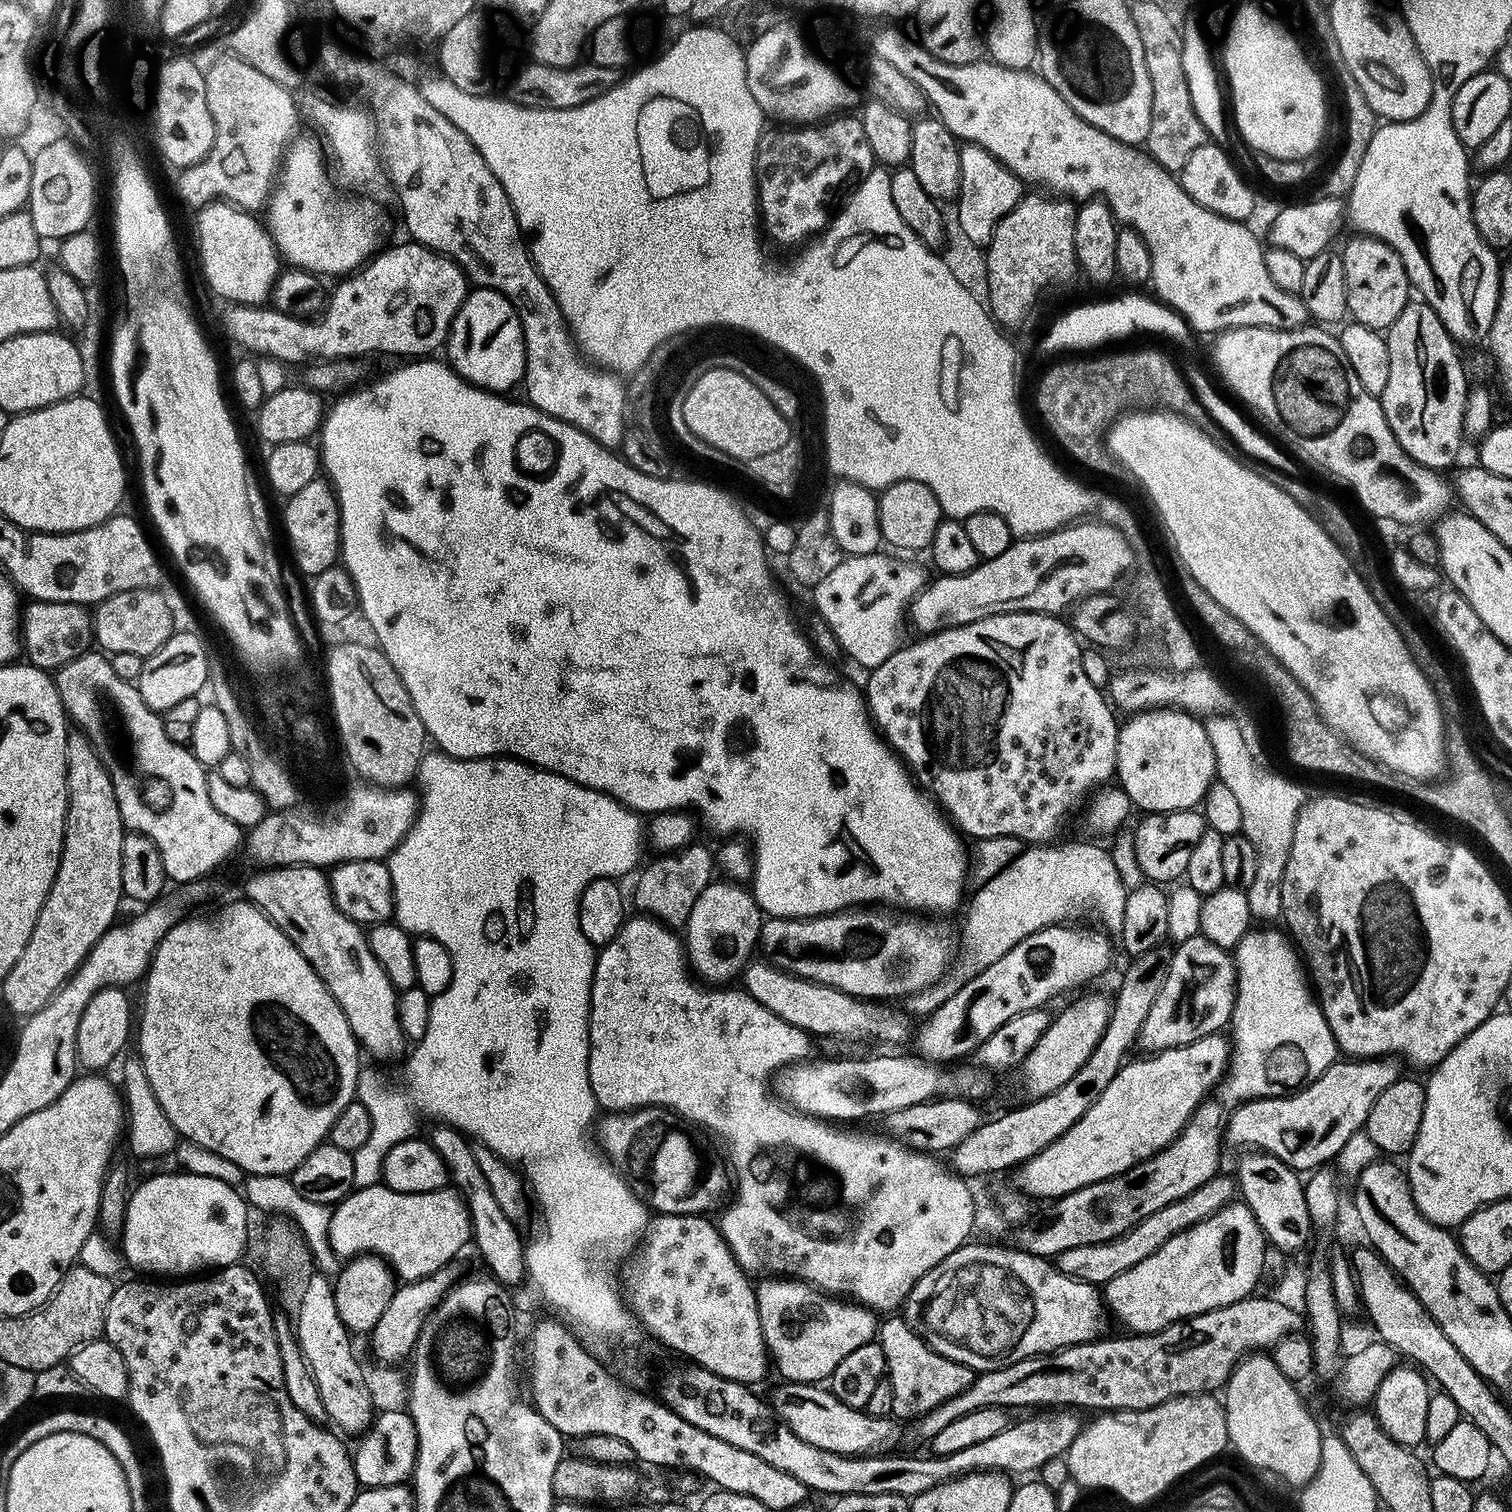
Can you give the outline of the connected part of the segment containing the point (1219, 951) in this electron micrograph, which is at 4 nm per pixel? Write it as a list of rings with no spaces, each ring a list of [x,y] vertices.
[[[1201,934],[1179,943],[1174,949],[1158,997],[1139,1028],[1136,1044],[1144,1054],[1187,1047],[1200,1037],[1219,1033],[1232,1017],[1237,978],[1233,955]]]

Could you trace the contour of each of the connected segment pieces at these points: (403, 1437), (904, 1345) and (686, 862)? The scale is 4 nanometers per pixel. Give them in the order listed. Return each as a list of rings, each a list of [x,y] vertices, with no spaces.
[[[400,1409],[380,1412],[359,1437],[360,1442],[353,1449],[357,1483],[364,1488],[403,1485],[415,1471],[417,1454],[417,1432],[411,1416]]]
[[[892,1314],[879,1325],[878,1343],[884,1351],[886,1379],[892,1383],[894,1406],[892,1416],[919,1418],[932,1408],[946,1402],[952,1396],[971,1386],[973,1369],[938,1354],[920,1337],[911,1323],[903,1324],[899,1315]]]
[[[693,842],[675,852],[664,852],[640,877],[636,880],[636,889],[633,890],[632,896],[630,892],[630,900],[636,903],[635,911],[649,918],[659,918],[668,926],[683,925],[687,921],[690,910],[694,906],[694,902],[698,898],[698,894],[702,894],[702,890],[706,885],[713,883],[714,880],[714,861],[713,849],[710,847],[703,848],[699,842]]]

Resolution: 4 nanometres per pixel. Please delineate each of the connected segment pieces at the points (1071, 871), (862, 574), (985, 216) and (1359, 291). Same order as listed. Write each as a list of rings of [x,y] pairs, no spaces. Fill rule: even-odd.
[[[1068,842],[1058,845],[1033,845],[1023,849],[1014,862],[1008,863],[994,878],[987,880],[976,890],[977,893],[970,902],[960,932],[958,948],[962,952],[950,962],[950,970],[956,974],[954,980],[957,985],[976,978],[1032,933],[1067,921],[1070,919],[1068,917],[1083,910],[1084,902],[1090,902],[1096,908],[1105,924],[1103,927],[1109,933],[1120,932],[1124,922],[1128,887],[1114,864],[1111,851],[1107,847],[1104,849],[1090,842]]]
[[[882,553],[843,557],[838,566],[811,589],[812,602],[819,614],[817,617],[831,629],[841,651],[866,670],[881,665],[900,647],[900,632],[904,620],[906,624],[909,606],[926,582],[926,577],[916,565]]]
[[[965,143],[960,148],[961,176],[958,199],[954,213],[971,241],[987,246],[992,240],[998,222],[1025,195],[1025,185],[994,154],[982,146]],[[960,200],[960,201],[959,201]]]
[[[1353,235],[1341,249],[1346,266],[1347,306],[1353,321],[1379,332],[1387,331],[1408,304],[1412,287],[1397,252],[1375,236]]]

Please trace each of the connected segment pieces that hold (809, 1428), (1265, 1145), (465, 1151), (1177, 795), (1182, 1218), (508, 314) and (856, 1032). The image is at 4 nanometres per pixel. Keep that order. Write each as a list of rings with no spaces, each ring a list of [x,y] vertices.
[[[814,1384],[784,1387],[788,1388],[773,1390],[770,1404],[775,1409],[779,1423],[788,1428],[796,1440],[808,1442],[822,1450],[834,1451],[838,1455],[856,1456],[883,1449],[880,1447],[890,1443],[896,1436],[891,1419],[869,1416],[867,1411],[846,1406],[846,1402],[838,1402],[838,1398],[827,1387]]]
[[[1340,1058],[1318,1079],[1298,1091],[1280,1096],[1247,1100],[1231,1114],[1225,1128],[1227,1143],[1237,1148],[1247,1148],[1274,1154],[1299,1172],[1310,1172],[1333,1161],[1346,1142],[1361,1131],[1368,1120],[1370,1107],[1382,1090],[1401,1079],[1401,1061],[1396,1058]]]
[[[438,1126],[430,1143],[435,1146],[440,1156],[447,1164],[449,1179],[453,1187],[467,1202],[468,1213],[471,1216],[472,1237],[489,1272],[499,1283],[506,1288],[513,1288],[526,1278],[526,1264],[524,1262],[525,1243],[521,1240],[515,1223],[509,1219],[507,1212],[500,1204],[499,1197],[490,1190],[482,1170],[474,1158],[471,1143],[463,1133],[454,1128]]]
[[[1174,707],[1141,710],[1126,720],[1119,725],[1116,778],[1131,803],[1146,814],[1189,811],[1197,807],[1217,775],[1213,739],[1203,721]]]
[[[1217,1174],[1212,1180],[1208,1180],[1198,1189],[1194,1189],[1188,1196],[1165,1206],[1164,1209],[1150,1214],[1140,1224],[1134,1225],[1128,1232],[1122,1233],[1120,1237],[1104,1244],[1074,1246],[1070,1250],[1062,1250],[1055,1257],[1054,1267],[1064,1276],[1075,1280],[1081,1280],[1087,1284],[1105,1286],[1116,1275],[1130,1270],[1136,1263],[1142,1262],[1144,1258],[1155,1251],[1160,1244],[1167,1242],[1169,1238],[1192,1224],[1197,1218],[1211,1213],[1221,1202],[1228,1202],[1234,1196],[1234,1180],[1231,1175]]]
[[[493,288],[471,289],[457,310],[446,343],[447,361],[464,380],[488,391],[504,394],[515,383],[523,381],[525,370],[525,338],[522,334],[520,317],[511,302]]]
[[[763,958],[756,959],[742,973],[743,991],[750,993],[757,1002],[766,1006],[766,1010],[778,1014],[778,1018],[782,1018],[790,1026],[801,1028],[814,1036],[868,1036],[871,1032],[876,1032],[880,1040],[900,1040],[908,1032],[909,1017],[903,1011],[875,1012],[872,1009],[875,1007],[863,998],[847,996],[837,988],[791,976],[789,972],[781,972]]]

